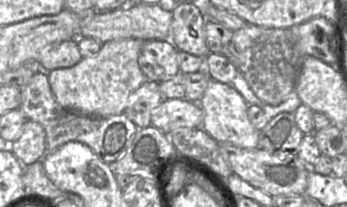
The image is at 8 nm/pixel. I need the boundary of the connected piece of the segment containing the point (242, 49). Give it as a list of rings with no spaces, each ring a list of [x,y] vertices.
[[[206,20],[204,35],[210,53],[227,57],[241,71],[251,90],[267,104],[277,106],[295,90],[296,82],[303,64],[304,55],[300,51],[297,37],[290,28],[265,28],[247,23],[239,30],[231,30],[213,20]]]

